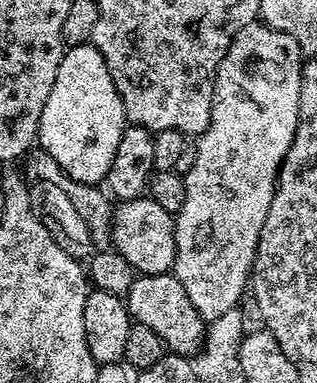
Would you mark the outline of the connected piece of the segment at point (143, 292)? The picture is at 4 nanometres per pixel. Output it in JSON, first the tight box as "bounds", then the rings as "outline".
{"bounds":[126,273,206,356],"outline":[[[175,273],[141,274],[135,280],[126,295],[128,312],[133,319],[147,324],[158,332],[164,342],[165,351],[185,356],[196,356],[204,345],[206,323],[204,317],[190,304],[190,296],[186,296],[186,288],[177,280]]]}

